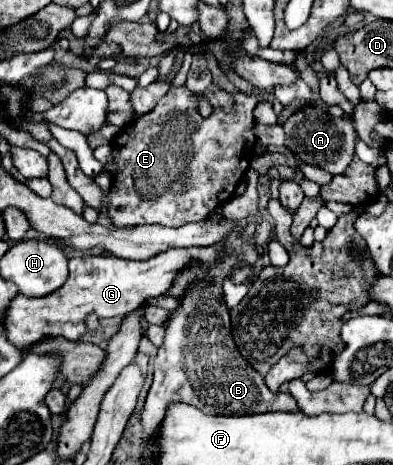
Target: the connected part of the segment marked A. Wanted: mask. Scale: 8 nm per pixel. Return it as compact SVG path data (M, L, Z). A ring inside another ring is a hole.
M311 104L297 110L285 124L285 150L295 154L303 164L319 166L331 174L341 174L355 156L357 132L351 120L333 118L327 110L327 104Z

